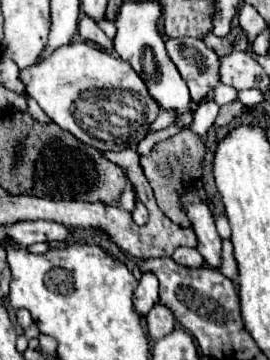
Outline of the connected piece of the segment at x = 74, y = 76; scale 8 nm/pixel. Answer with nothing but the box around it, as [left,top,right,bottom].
[21,42,161,152]

